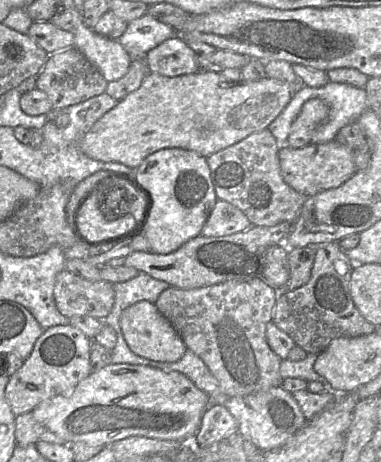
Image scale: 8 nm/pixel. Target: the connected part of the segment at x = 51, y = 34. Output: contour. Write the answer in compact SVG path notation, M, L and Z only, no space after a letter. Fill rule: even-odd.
M34 21L28 35L49 55L75 45L75 33L63 30L50 21Z

